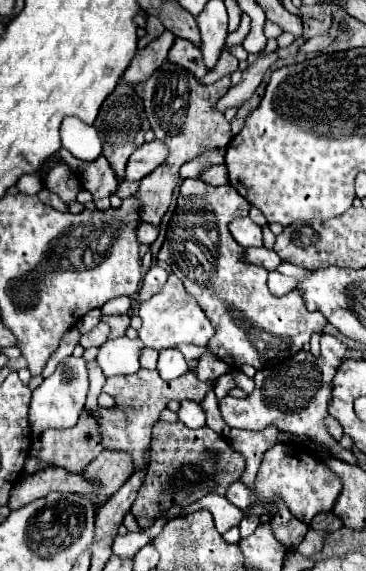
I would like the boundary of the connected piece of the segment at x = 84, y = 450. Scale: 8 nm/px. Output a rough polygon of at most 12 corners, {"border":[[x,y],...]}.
{"border":[[97,415],[41,433],[39,463],[81,473],[103,451]]}

